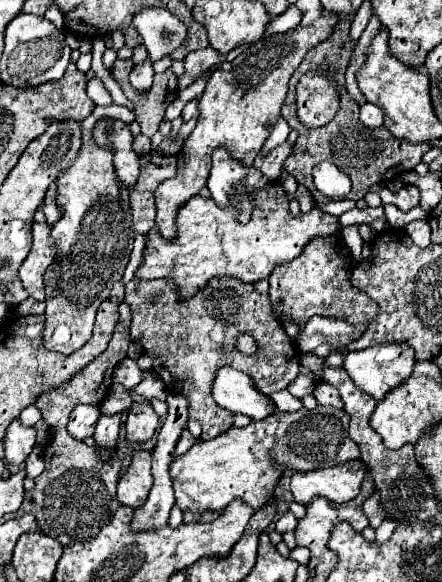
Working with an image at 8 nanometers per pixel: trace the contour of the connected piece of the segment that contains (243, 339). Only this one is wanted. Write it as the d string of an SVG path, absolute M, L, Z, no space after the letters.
M238 335L236 339L236 349L244 355L254 355L254 351L258 349L256 347L256 341L252 339L252 335Z

